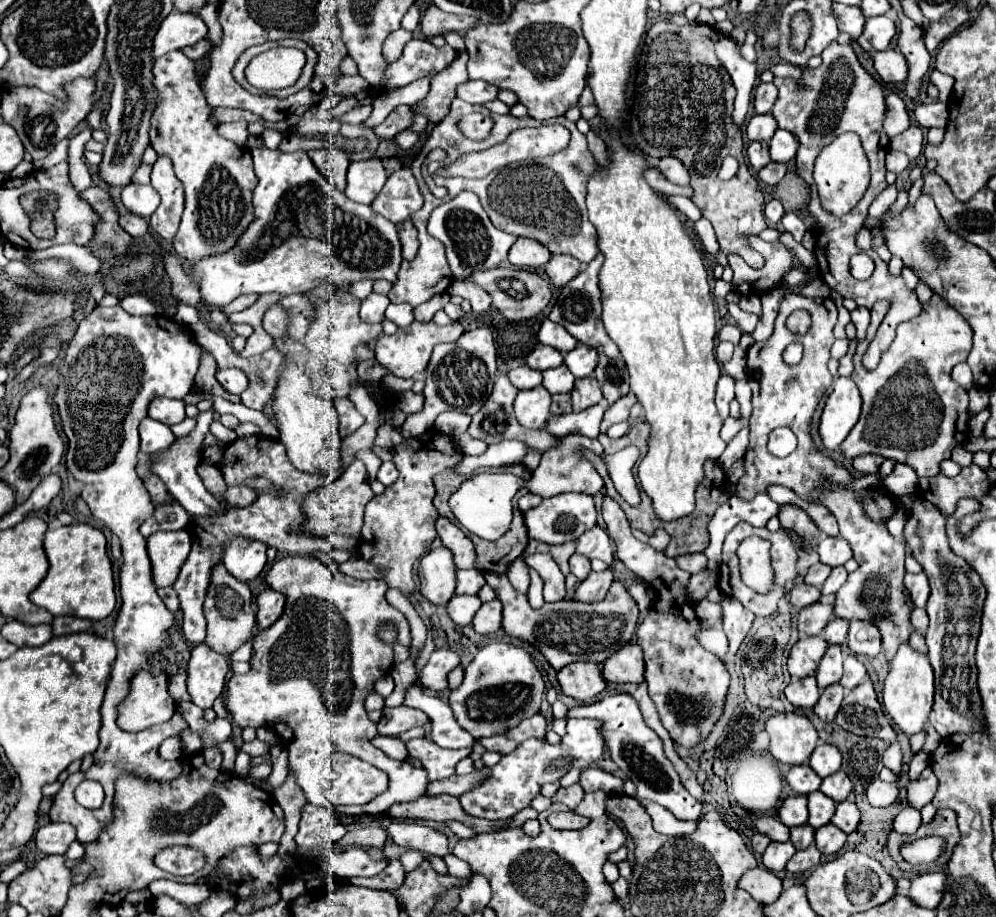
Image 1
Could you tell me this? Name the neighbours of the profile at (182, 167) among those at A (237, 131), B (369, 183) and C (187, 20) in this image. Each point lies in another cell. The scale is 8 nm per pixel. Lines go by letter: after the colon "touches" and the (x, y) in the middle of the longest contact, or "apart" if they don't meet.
A: touches (228, 139)
B: apart
C: touches (167, 53)

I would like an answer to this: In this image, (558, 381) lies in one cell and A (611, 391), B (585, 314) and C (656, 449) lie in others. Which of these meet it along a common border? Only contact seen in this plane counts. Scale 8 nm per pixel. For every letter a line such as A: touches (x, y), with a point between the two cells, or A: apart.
A: apart
B: apart
C: apart

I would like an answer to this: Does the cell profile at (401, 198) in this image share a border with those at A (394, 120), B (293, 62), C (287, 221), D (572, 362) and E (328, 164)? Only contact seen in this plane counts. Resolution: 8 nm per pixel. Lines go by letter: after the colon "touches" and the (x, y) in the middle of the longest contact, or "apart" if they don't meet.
A: apart
B: apart
C: touches (382, 216)
D: apart
E: apart

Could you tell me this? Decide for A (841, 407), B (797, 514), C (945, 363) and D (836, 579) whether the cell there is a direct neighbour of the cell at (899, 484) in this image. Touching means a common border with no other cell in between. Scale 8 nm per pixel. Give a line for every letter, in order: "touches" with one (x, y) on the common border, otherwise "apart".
A: apart
B: apart
C: touches (910, 467)
D: apart

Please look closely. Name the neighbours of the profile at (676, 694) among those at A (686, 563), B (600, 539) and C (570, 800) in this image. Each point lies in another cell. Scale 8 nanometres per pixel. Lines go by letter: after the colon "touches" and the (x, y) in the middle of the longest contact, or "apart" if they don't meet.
A: touches (681, 567)
B: touches (611, 542)
C: apart

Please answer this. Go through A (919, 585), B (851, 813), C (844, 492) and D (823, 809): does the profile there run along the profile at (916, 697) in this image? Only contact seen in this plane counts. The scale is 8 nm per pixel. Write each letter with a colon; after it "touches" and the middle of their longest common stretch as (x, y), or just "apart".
A: apart
B: apart
C: touches (897, 649)
D: apart

